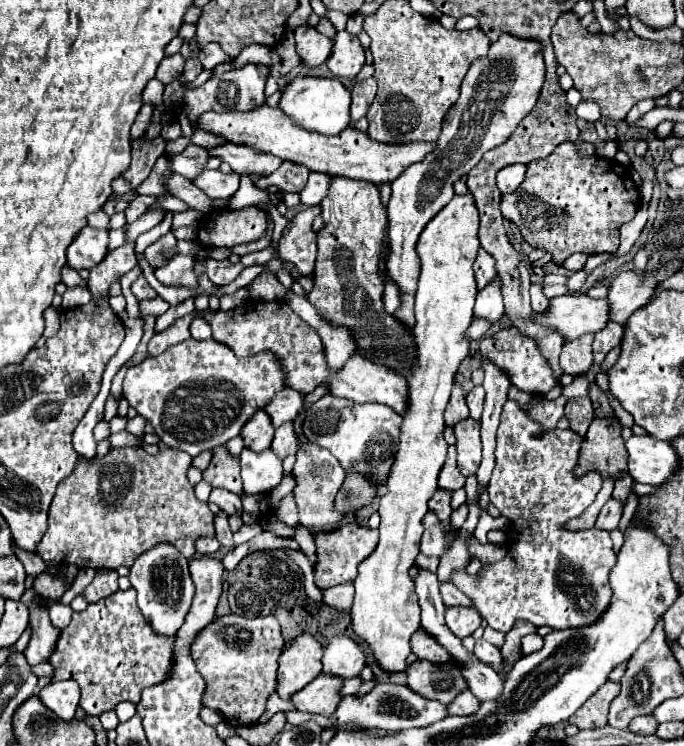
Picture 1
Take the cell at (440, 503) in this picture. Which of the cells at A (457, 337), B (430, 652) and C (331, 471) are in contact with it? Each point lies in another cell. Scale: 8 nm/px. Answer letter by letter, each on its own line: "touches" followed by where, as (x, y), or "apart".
A: touches (429, 499)
B: apart
C: apart

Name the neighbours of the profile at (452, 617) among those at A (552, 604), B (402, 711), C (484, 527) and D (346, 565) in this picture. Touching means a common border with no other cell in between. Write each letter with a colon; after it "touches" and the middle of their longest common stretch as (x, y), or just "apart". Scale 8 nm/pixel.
A: touches (479, 614)
B: apart
C: apart
D: apart

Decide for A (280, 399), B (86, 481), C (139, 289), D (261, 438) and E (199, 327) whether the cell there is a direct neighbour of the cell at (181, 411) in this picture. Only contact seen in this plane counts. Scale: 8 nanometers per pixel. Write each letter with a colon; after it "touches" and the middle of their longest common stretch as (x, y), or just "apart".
A: touches (273, 395)
B: touches (177, 449)
C: apart
D: touches (249, 419)
E: touches (199, 339)

